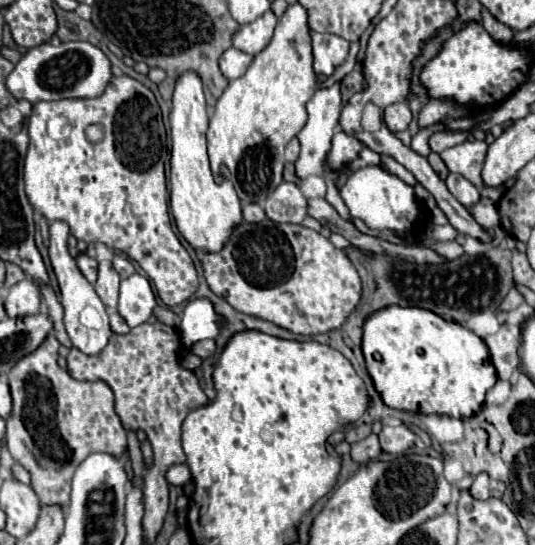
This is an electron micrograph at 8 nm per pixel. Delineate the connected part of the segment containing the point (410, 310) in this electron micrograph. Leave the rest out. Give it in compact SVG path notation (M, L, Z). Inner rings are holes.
M385 307L373 313L363 327L363 355L375 389L385 405L409 413L421 415L449 415L453 419L465 419L475 415L485 403L485 393L497 383L497 371L491 363L489 349L481 337L465 329L459 323L439 319L431 311L419 307ZM373 353L381 353L381 361L373 359Z

